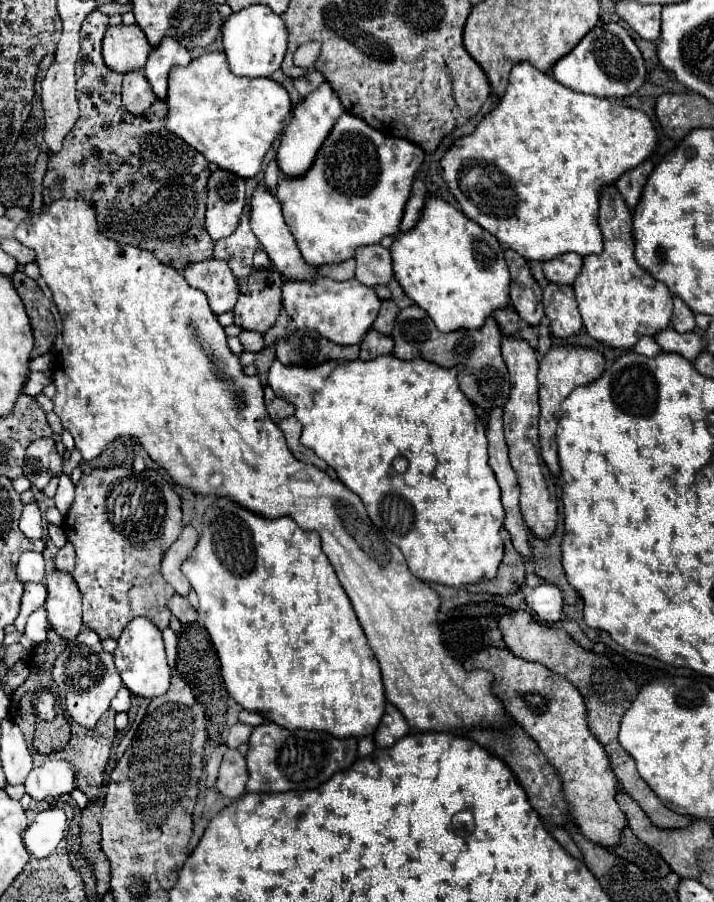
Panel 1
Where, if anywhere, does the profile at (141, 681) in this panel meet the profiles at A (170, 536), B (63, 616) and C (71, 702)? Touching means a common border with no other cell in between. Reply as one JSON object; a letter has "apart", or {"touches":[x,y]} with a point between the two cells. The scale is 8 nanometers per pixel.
{"A":{"touches":[137,617]},"B":"apart","C":{"touches":[117,670]}}

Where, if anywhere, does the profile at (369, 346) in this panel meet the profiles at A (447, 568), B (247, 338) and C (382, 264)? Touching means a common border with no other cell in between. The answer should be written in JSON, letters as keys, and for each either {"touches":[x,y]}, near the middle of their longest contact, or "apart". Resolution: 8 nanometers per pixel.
{"A":{"touches":[375,357]},"B":"apart","C":"apart"}

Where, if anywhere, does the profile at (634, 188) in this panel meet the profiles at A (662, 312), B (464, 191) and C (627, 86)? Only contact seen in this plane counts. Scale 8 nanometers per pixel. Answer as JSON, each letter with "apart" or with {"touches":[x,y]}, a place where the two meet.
{"A":{"touches":[623,197]},"B":{"touches":[633,167]},"C":"apart"}

